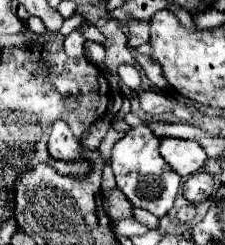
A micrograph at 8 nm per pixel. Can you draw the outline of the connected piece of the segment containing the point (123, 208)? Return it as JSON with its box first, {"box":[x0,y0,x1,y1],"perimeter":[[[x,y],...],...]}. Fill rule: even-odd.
{"box":[103,187,133,221],"perimeter":[[[113,187],[111,191],[103,193],[103,209],[113,221],[131,219],[133,205],[127,201],[127,197],[121,193],[119,187]]]}

